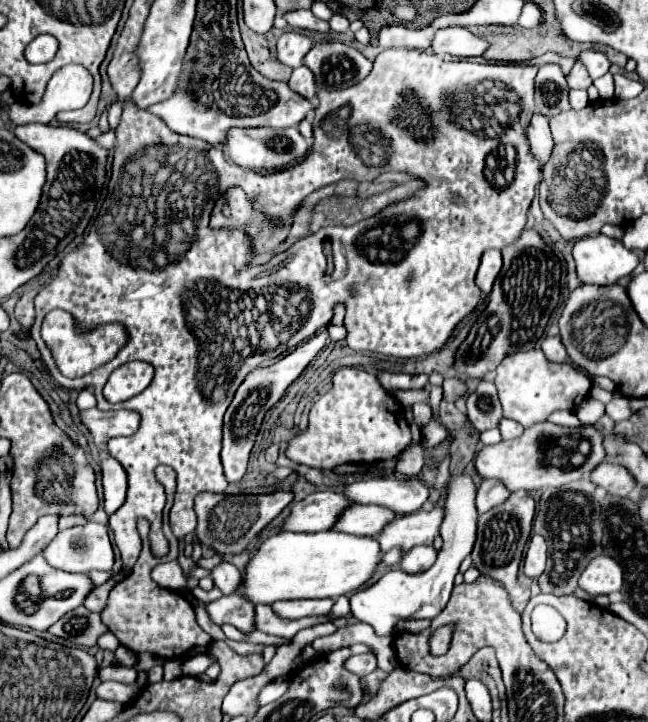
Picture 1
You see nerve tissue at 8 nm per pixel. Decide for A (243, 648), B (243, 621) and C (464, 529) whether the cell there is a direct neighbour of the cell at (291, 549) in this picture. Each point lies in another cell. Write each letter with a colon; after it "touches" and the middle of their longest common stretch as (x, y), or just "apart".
A: apart
B: touches (246, 597)
C: touches (361, 587)

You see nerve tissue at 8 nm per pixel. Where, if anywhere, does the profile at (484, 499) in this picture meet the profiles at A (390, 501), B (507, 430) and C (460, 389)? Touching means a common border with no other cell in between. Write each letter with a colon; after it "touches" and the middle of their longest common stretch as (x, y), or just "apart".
A: apart
B: apart
C: apart

